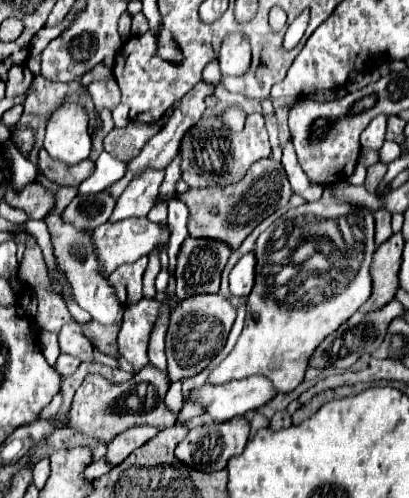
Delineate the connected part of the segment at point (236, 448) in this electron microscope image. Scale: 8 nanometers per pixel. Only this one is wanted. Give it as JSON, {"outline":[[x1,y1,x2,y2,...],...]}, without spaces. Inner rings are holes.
{"outline":[[238,416,222,424,198,426,198,428,192,428,188,436,176,446,176,458,182,462,188,462,188,466,194,466,196,470,216,472,226,466,230,456,240,454,244,450,248,434,250,434,250,422,246,420,246,416]]}

